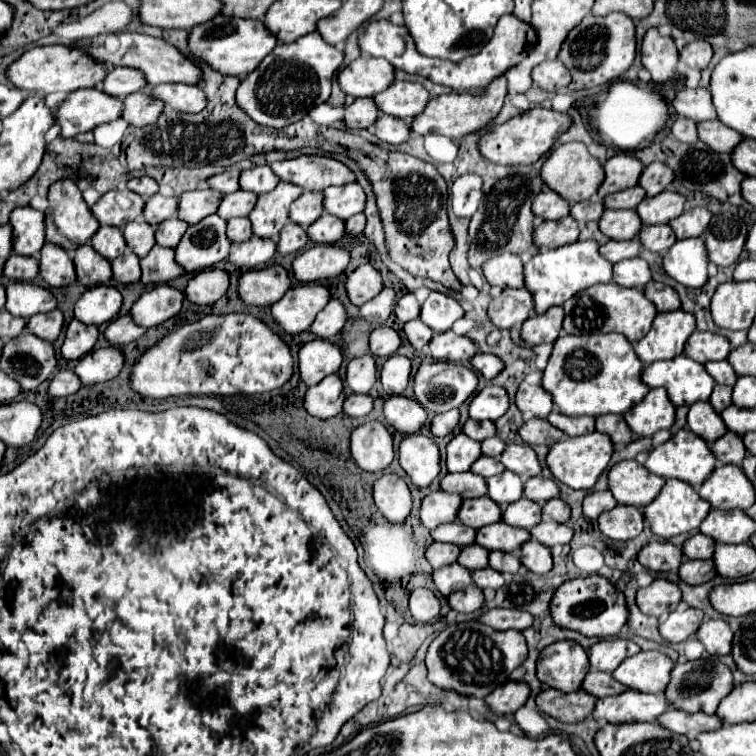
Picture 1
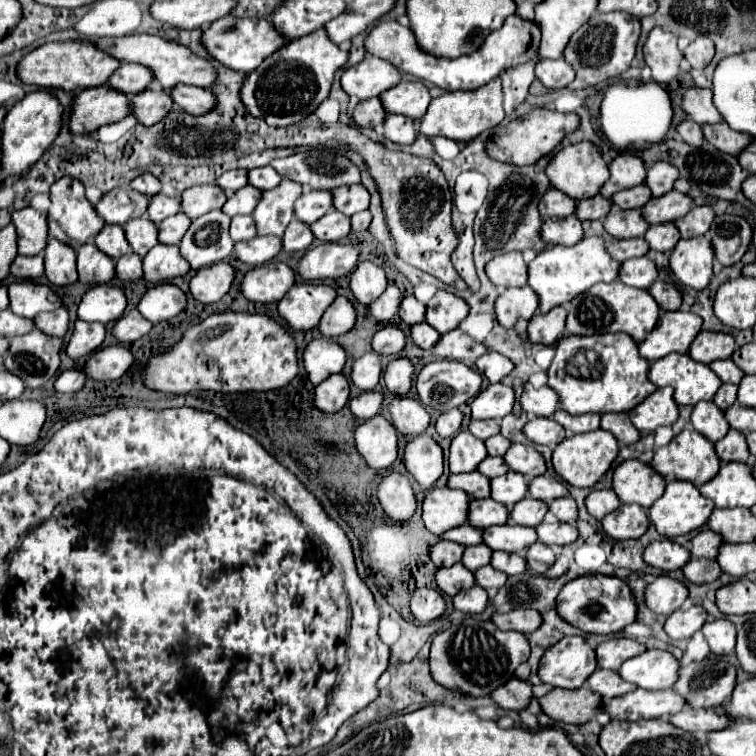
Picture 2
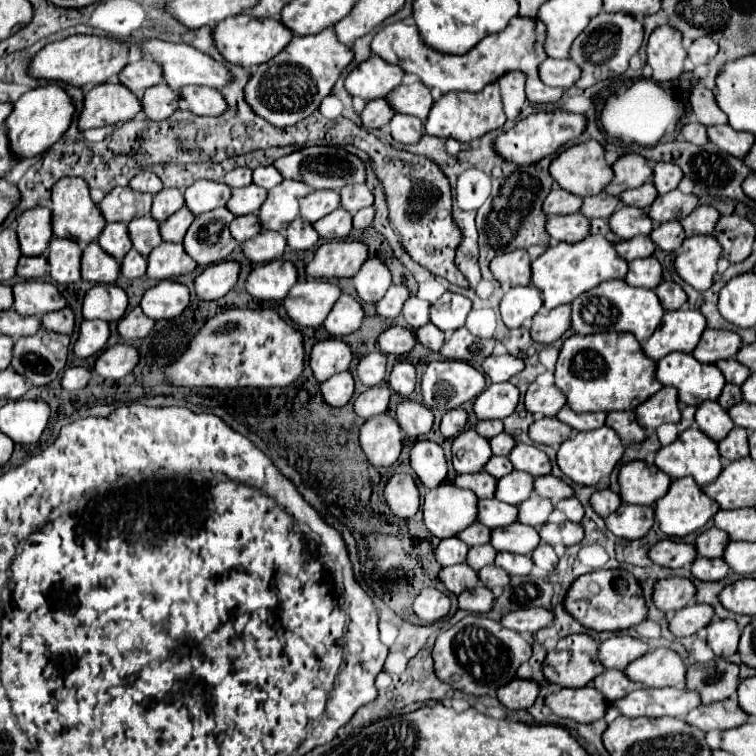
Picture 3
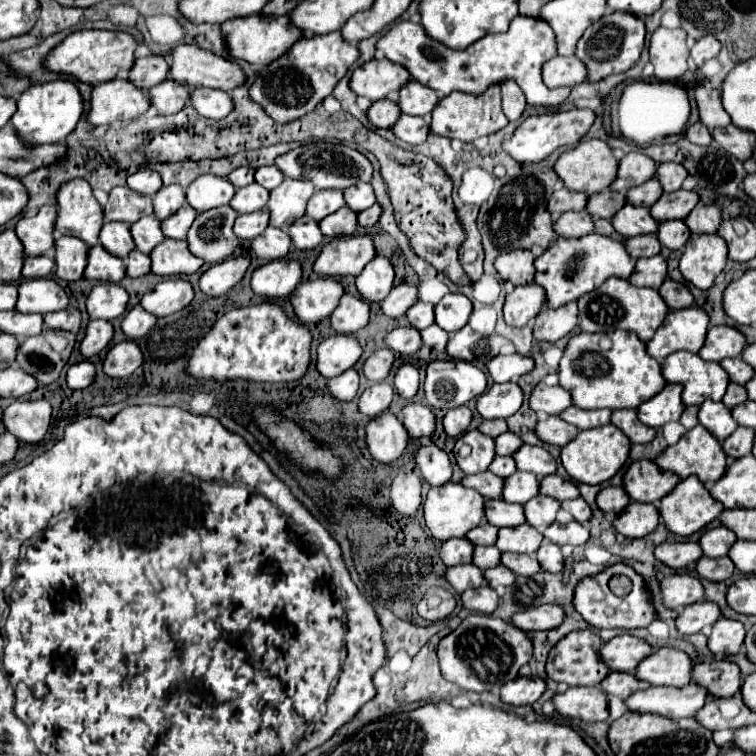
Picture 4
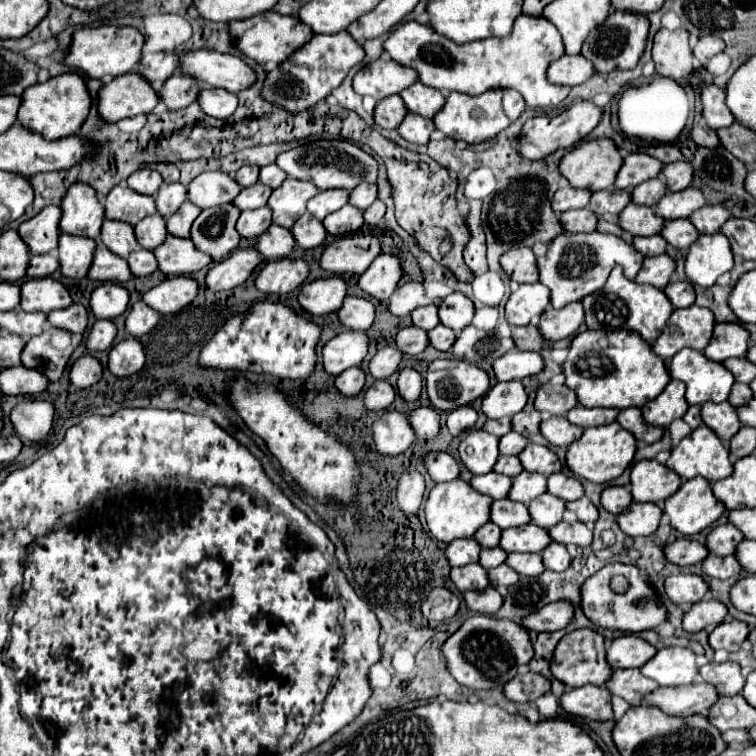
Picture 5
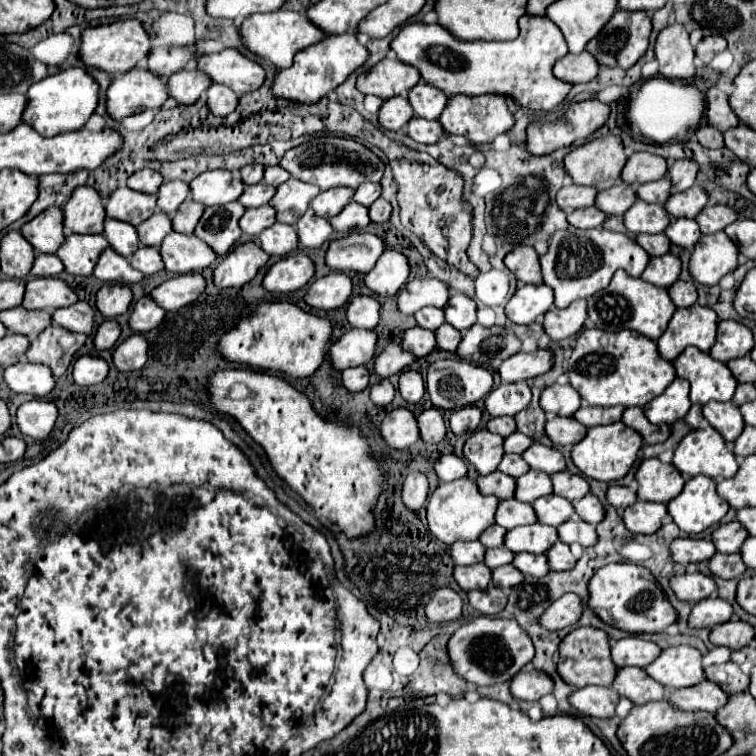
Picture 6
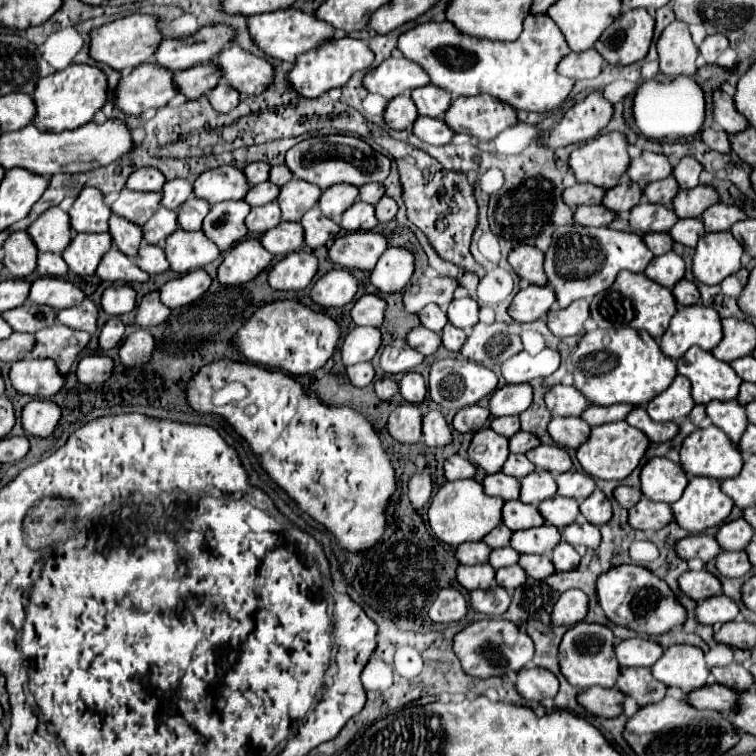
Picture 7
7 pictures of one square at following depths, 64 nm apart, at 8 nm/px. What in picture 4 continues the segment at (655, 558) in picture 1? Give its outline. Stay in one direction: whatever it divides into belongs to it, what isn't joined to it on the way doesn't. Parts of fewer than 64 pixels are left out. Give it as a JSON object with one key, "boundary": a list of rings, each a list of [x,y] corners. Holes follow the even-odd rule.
{"boundary":[[[662,542],[656,546],[654,556],[658,562],[678,570],[694,564],[702,556],[702,550],[698,542]]]}

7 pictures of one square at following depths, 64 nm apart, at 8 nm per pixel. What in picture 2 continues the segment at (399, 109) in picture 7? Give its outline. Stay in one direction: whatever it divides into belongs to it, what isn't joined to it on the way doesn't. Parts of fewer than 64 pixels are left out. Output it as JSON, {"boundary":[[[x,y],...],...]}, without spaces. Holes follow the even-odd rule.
{"boundary":[[[368,98],[368,100],[360,100],[352,112],[352,120],[356,122],[356,126],[360,128],[374,128],[378,124],[382,124],[386,112],[380,104],[378,98]]]}

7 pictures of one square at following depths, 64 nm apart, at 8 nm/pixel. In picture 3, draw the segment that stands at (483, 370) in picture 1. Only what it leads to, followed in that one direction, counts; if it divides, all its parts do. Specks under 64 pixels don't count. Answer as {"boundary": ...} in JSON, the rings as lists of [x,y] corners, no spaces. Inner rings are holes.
{"boundary":[[[492,354],[482,362],[482,370],[490,376],[492,382],[506,382],[510,376],[518,374],[522,368],[524,368],[522,360],[518,360],[512,354],[502,354],[502,356]]]}

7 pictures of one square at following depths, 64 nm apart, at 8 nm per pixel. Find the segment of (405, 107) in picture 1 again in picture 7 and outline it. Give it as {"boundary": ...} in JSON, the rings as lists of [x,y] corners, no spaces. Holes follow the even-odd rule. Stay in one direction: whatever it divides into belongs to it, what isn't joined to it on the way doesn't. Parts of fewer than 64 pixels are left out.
{"boundary":[[[426,84],[412,92],[412,102],[416,104],[420,116],[442,118],[448,104],[452,102],[452,98],[448,92],[442,92],[442,88],[438,88],[434,84]]]}

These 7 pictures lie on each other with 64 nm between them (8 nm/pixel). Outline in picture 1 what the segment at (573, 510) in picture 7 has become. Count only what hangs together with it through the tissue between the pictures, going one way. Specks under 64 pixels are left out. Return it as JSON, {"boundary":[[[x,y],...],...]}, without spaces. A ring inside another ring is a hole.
{"boundary":[[[520,498],[518,502],[512,502],[504,508],[502,512],[502,522],[508,524],[508,526],[516,526],[516,528],[534,528],[534,524],[530,522],[540,522],[542,518],[542,506],[540,504],[534,504],[526,498]]]}

